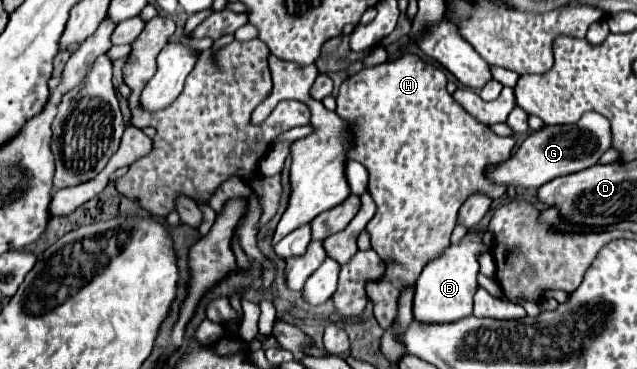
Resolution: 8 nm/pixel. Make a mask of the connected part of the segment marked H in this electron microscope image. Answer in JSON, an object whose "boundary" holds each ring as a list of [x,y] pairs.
{"boundary":[[[402,53],[396,59],[388,59],[382,65],[362,69],[348,77],[340,85],[336,103],[336,115],[350,125],[348,157],[366,167],[370,177],[368,193],[376,203],[376,215],[366,229],[374,251],[386,261],[386,275],[378,283],[370,283],[368,293],[374,301],[374,317],[382,329],[388,329],[396,317],[400,291],[414,283],[414,271],[422,271],[426,261],[442,255],[446,245],[450,245],[450,235],[456,227],[456,215],[462,203],[474,193],[482,193],[490,199],[498,199],[506,193],[506,187],[490,185],[490,181],[486,181],[484,167],[510,157],[514,139],[500,137],[492,133],[488,125],[470,117],[446,91],[444,71],[422,61],[414,53]]]}

